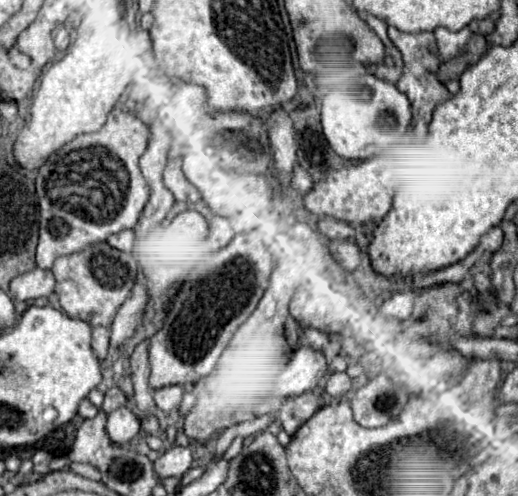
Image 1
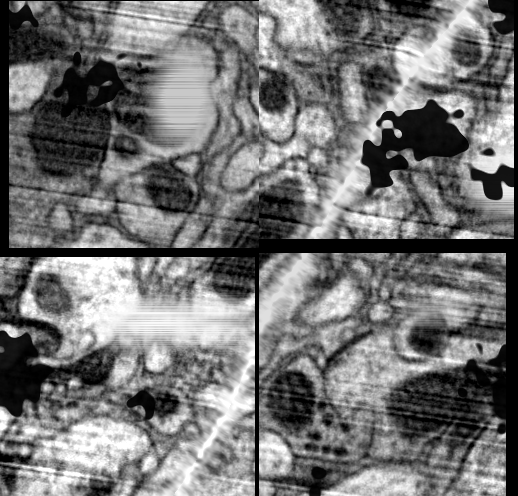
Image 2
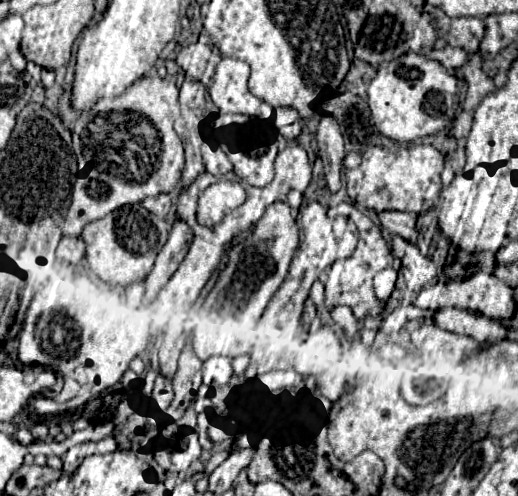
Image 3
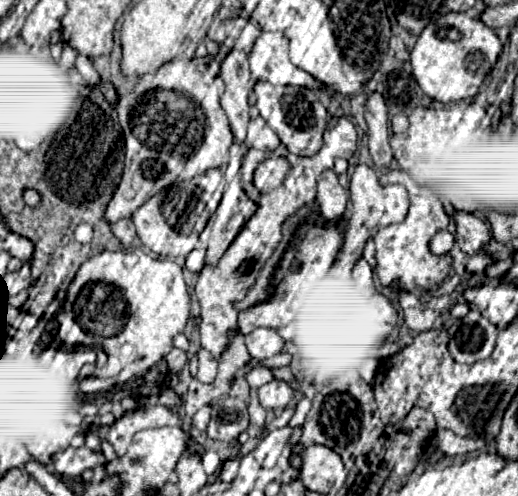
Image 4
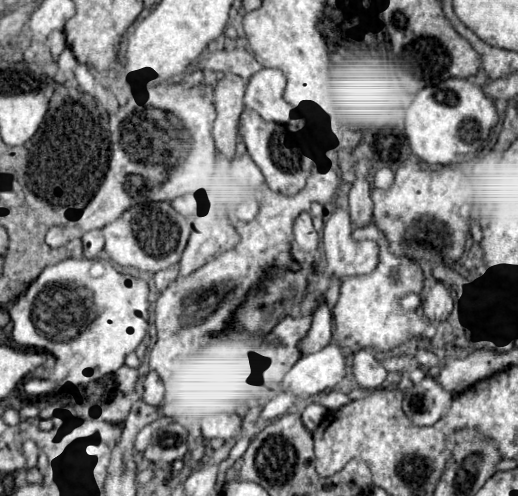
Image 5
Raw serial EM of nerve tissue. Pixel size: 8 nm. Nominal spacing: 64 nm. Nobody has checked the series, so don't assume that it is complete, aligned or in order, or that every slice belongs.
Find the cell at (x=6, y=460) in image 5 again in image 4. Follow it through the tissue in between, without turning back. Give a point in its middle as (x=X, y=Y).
(x=72, y=462)

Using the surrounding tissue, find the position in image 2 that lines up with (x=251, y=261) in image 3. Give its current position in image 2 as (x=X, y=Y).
(x=267, y=215)

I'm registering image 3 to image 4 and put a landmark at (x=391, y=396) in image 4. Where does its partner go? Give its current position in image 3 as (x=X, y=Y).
(x=344, y=434)

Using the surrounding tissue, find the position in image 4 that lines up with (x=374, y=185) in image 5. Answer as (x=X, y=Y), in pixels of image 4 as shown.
(x=392, y=130)

